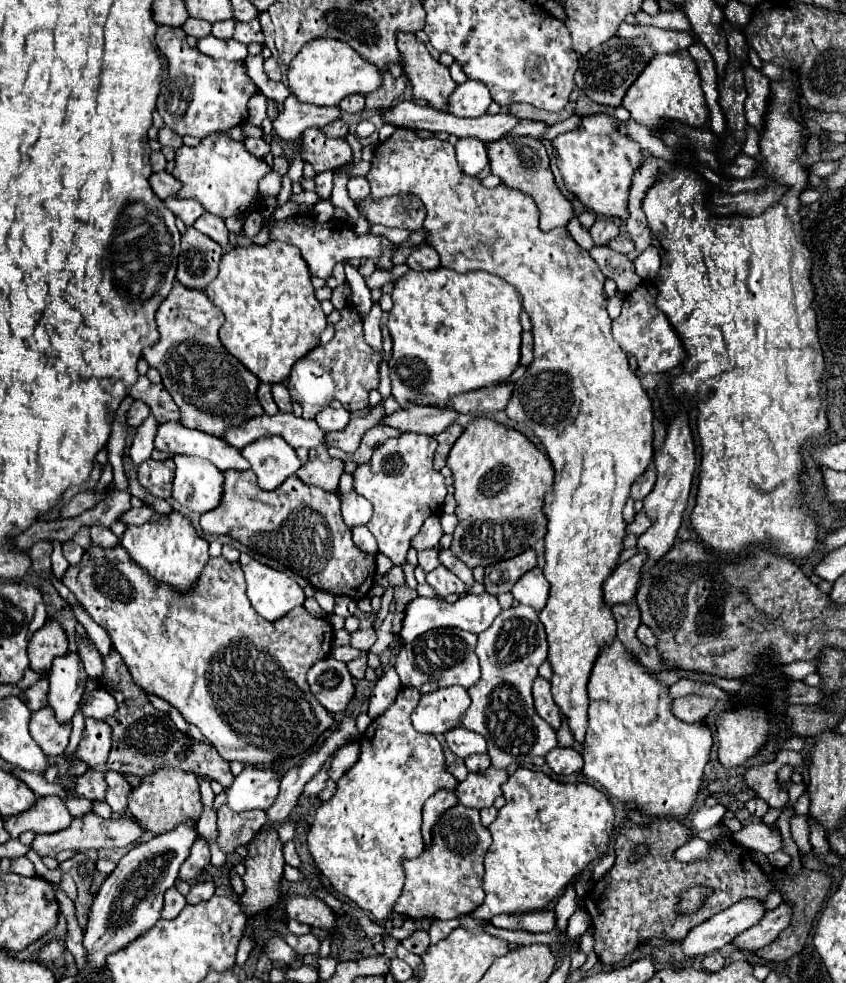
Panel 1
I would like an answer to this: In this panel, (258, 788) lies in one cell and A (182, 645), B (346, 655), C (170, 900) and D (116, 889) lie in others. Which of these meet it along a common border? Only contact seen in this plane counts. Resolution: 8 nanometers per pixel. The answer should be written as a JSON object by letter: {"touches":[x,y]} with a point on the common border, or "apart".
{"A":{"touches":[258,766]},"B":"apart","C":"apart","D":"apart"}

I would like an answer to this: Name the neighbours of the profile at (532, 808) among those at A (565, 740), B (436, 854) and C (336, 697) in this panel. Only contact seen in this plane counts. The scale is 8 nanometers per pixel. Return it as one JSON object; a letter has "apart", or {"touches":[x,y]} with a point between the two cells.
{"A":"apart","B":{"touches":[483,861]},"C":"apart"}

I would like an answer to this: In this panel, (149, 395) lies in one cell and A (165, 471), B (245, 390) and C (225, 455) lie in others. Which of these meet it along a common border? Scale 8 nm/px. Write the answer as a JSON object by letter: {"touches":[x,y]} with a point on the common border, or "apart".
{"A":"apart","B":{"touches":[172,399]},"C":{"touches":[169,421]}}

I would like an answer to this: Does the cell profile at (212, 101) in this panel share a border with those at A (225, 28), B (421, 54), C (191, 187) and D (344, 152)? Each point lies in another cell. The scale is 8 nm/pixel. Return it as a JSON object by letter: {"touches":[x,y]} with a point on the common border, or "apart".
{"A":"apart","B":"apart","C":{"touches":[214,131]},"D":"apart"}

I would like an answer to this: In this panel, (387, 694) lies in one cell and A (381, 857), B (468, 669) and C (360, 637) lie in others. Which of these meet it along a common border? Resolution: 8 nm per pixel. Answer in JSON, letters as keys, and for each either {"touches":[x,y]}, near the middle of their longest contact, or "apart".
{"A":{"touches":[389,706]},"B":{"touches":[398,676]},"C":"apart"}

